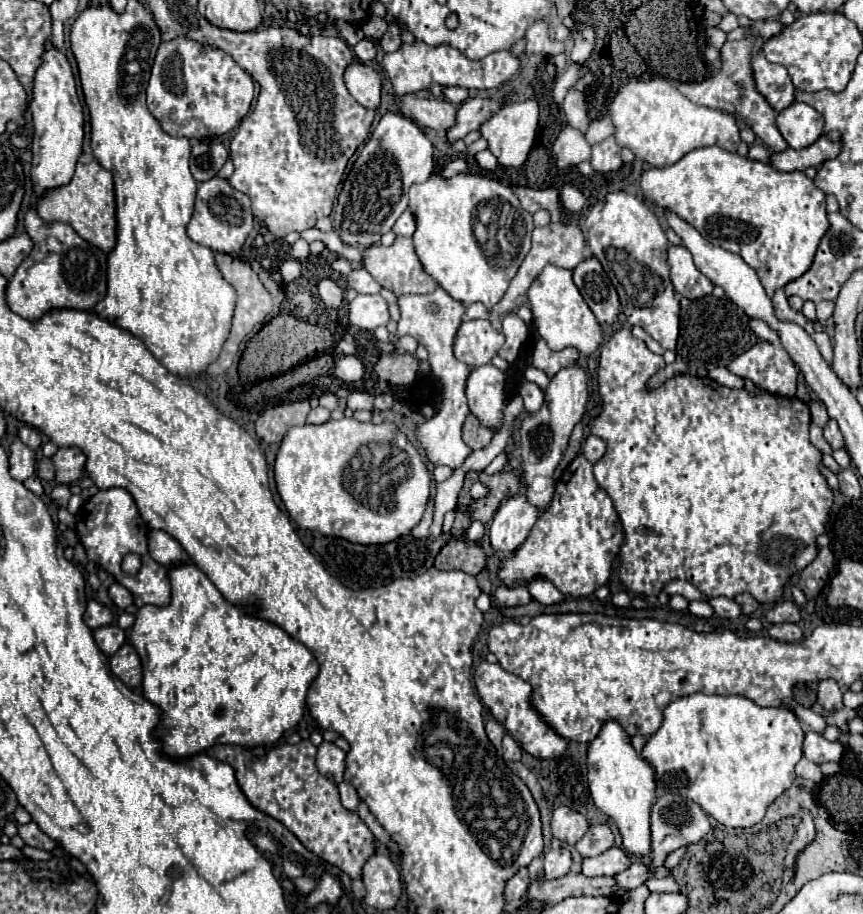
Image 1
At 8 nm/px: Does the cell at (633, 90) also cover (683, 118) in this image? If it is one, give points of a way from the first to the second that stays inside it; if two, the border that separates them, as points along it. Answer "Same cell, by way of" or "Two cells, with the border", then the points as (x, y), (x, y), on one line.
Same cell, by way of (682, 114)

